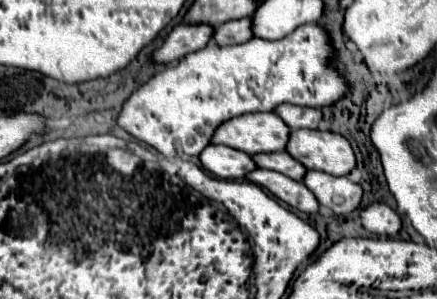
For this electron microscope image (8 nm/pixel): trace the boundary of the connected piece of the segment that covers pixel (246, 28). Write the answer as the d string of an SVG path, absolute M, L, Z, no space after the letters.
M250 17L228 21L224 25L218 25L216 31L214 31L214 39L216 39L218 45L246 43L252 37L254 37L254 31L252 31L252 19Z

